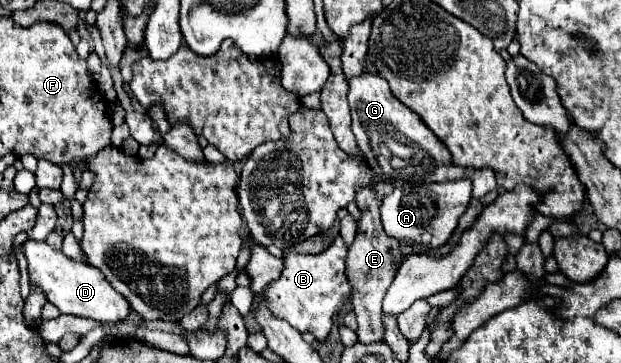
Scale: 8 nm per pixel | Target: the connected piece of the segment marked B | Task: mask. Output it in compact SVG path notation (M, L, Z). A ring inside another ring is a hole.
M336 237L328 249L316 255L288 253L284 257L282 275L264 293L268 309L276 317L288 321L300 333L308 331L320 339L328 337L334 323L334 315L350 299L350 281L344 273L346 253L348 247L342 237Z

